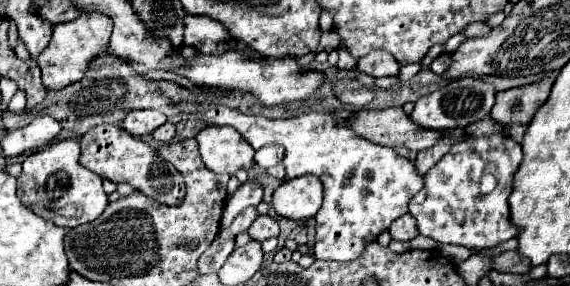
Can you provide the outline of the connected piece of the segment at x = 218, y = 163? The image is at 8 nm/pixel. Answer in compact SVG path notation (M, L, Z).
M208 126L196 136L200 156L212 172L250 170L254 166L254 148L228 126Z

